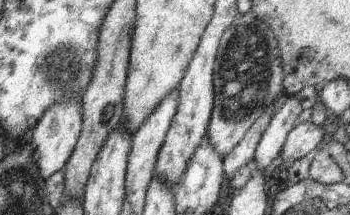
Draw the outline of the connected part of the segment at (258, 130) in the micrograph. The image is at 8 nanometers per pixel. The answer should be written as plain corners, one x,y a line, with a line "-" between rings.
276,101
271,104
264,114
247,130
243,139
233,148
231,153
223,157
224,175
231,179
232,175
243,166
251,165
265,128
273,117
272,111

